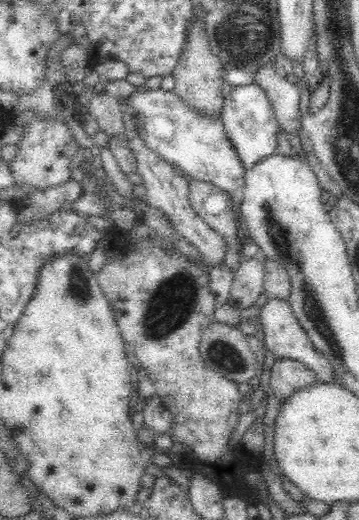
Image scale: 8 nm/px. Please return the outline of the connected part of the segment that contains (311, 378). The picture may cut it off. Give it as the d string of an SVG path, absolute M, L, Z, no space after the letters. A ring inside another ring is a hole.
M277 359L271 368L270 388L281 404L299 389L317 382L315 372L291 359Z

